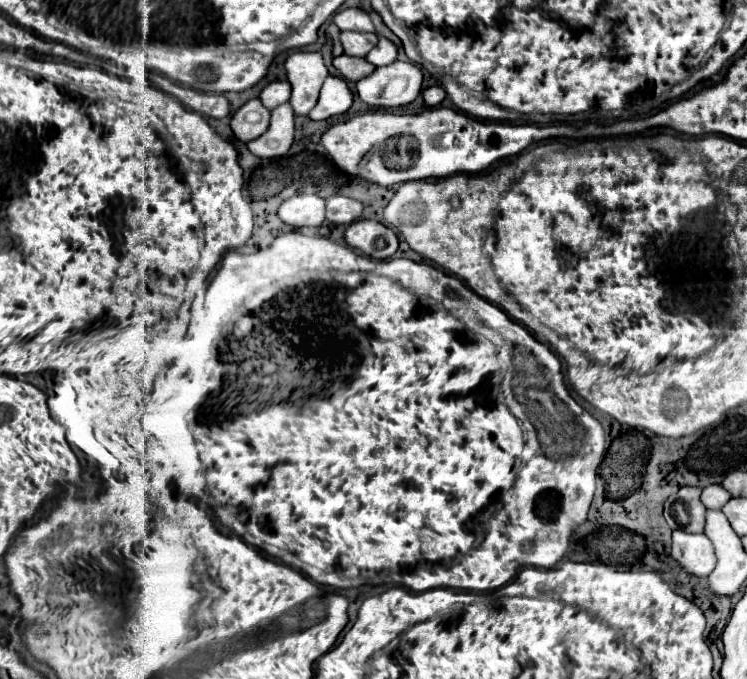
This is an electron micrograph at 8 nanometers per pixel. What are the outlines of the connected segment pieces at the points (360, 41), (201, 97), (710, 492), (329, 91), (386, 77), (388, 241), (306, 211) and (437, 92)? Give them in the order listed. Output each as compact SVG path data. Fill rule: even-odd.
M345 30L341 32L341 44L347 56L367 56L367 52L377 44L377 34Z
M151 74L151 84L157 86L159 90L163 90L163 92L175 96L183 106L187 106L187 108L191 108L191 110L195 110L195 112L199 112L203 116L209 116L209 118L225 118L229 114L229 102L221 94L195 92L193 88L175 84L169 78L159 76L159 74Z
M711 484L703 490L703 496L701 496L703 504L711 510L717 510L717 508L723 508L729 500L731 500L731 492L725 490L721 484Z
M327 76L317 106L309 112L311 120L325 120L337 114L343 114L353 104L353 92L349 90L345 78L341 76Z
M395 60L393 64L375 68L357 82L357 94L369 106L397 108L411 104L423 84L423 72L411 62Z
M377 220L353 222L345 232L345 240L349 246L353 246L353 248L361 250L363 254L377 258L377 260L391 258L399 248L395 230Z
M301 194L279 206L279 218L295 228L321 226L325 222L325 200L315 194Z
M431 86L423 92L423 100L427 106L437 106L445 98L445 90L441 86Z

